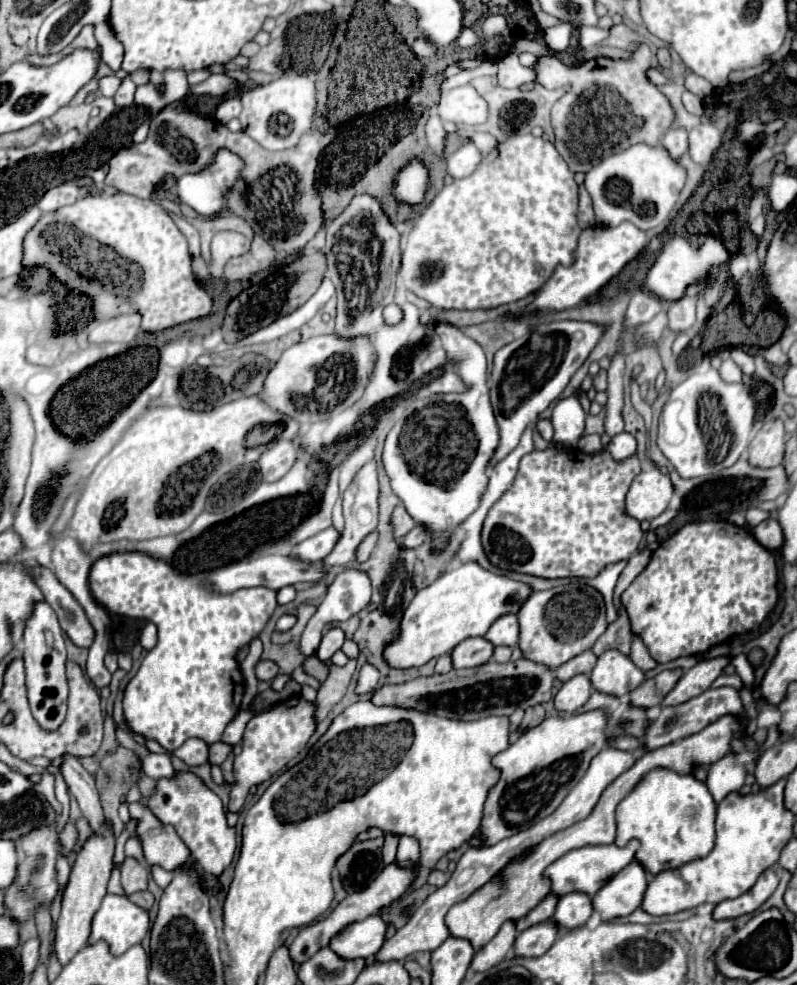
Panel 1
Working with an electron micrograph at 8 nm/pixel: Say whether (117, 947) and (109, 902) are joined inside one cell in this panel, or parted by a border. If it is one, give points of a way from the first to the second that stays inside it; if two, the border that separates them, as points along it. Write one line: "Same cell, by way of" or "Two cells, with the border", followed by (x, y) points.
Same cell, by way of (119, 930), (107, 911)

